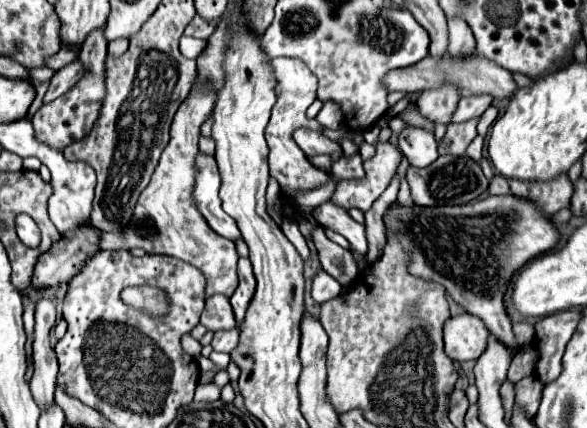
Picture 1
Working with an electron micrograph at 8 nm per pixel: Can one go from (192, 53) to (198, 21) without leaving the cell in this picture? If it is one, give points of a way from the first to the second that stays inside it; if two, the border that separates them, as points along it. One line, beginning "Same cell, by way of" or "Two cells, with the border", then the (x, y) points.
Two cells, with the border (184, 34), (189, 37), (204, 39), (207, 42)

